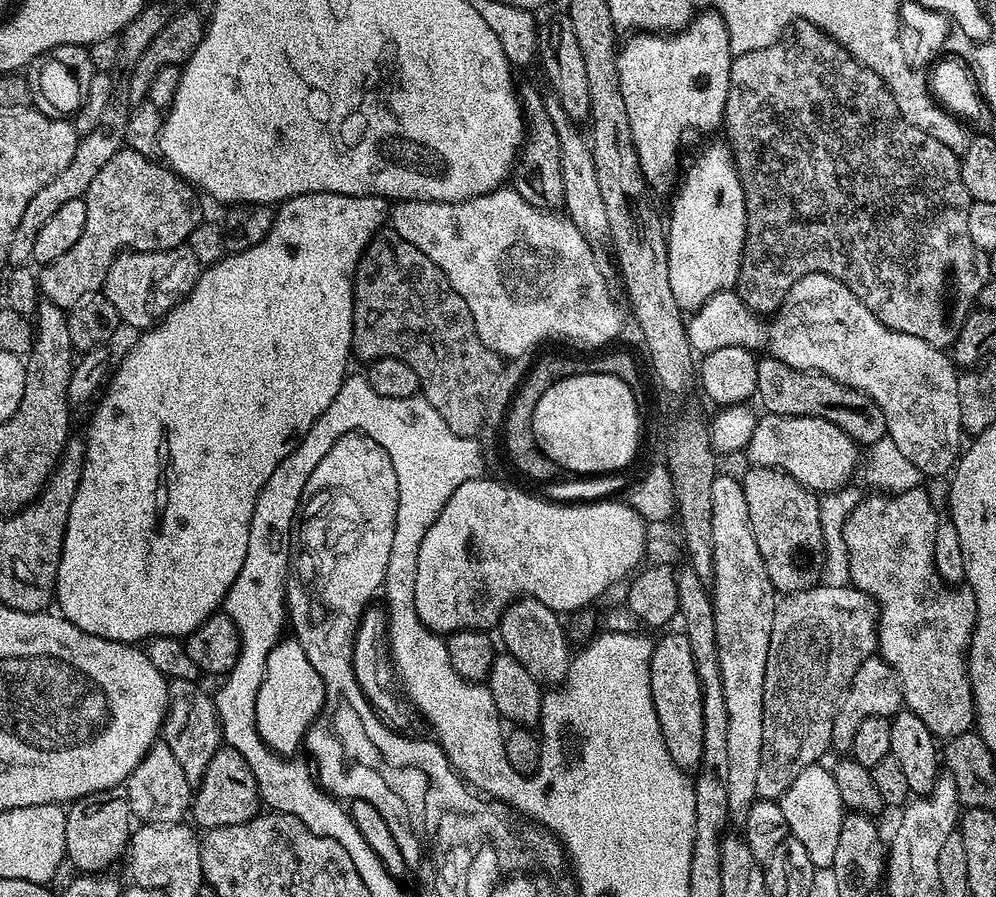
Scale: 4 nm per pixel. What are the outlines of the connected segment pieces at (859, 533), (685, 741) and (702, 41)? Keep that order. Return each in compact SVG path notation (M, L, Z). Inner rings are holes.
M923 487L911 488L905 492L895 494L872 494L865 495L861 499L858 507L852 511L844 523L844 537L846 538L846 554L850 560L850 584L851 587L862 590L866 595L871 596L876 602L878 609L878 619L876 622L876 647L878 655L894 670L894 674L900 683L903 707L907 711L918 714L922 722L926 722L926 730L930 730L937 738L951 738L963 732L973 731L976 723L976 707L974 706L974 694L972 693L972 683L968 677L968 644L972 641L972 632L976 628L976 599L972 589L967 586L949 586L940 579L934 566L934 534L936 533L936 518L938 509L932 505L930 497L924 493ZM916 624L922 627L916 632Z
M676 630L676 632L665 631L659 641L658 639L652 646L652 657L648 665L650 666L650 694L652 695L652 701L654 702L654 710L658 714L658 722L660 723L660 729L662 730L662 738L666 742L666 750L670 750L670 758L675 762L677 766L685 770L695 770L700 767L700 759L702 758L702 686L698 682L698 670L696 669L696 663L694 662L694 650L690 650L690 638L686 638L683 631Z
M704 10L693 15L691 22L681 32L657 34L638 32L627 37L619 45L618 82L622 82L622 99L626 102L626 115L630 117L630 134L634 134L634 150L638 150L638 162L653 193L671 193L677 187L682 172L680 147L691 136L704 136L721 127L724 122L726 98L730 90L730 70L734 53L730 50L730 38L726 22L715 10Z

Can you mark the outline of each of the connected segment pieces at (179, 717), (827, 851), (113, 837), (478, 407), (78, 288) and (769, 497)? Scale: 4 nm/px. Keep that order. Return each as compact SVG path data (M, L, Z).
M168 680L168 713L164 716L163 743L170 746L174 759L182 766L186 778L193 786L199 784L210 766L210 758L222 747L220 719L216 713L216 701L199 688L196 680Z
M814 763L806 770L802 770L802 774L798 774L798 778L794 778L790 790L786 790L786 794L781 796L778 802L782 806L782 814L786 814L791 839L802 842L802 847L805 848L813 869L824 868L824 870L828 870L831 869L834 862L834 853L838 846L838 834L842 834L842 822L846 815L846 809L842 798L838 798L838 786L834 782L831 771L827 767L820 767L824 766Z
M123 787L108 788L105 792L95 792L83 796L81 800L73 800L66 811L66 860L76 867L80 874L100 874L108 868L120 855L125 855L130 844L130 827L128 820L132 811L128 805L128 793Z
M377 234L368 244L368 249L356 267L356 289L354 290L354 330L352 350L355 359L371 362L378 358L402 358L406 366L414 369L420 379L420 392L425 400L442 414L442 422L459 436L479 437L488 416L488 403L496 392L500 371L505 361L494 350L490 350L478 338L474 326L474 314L466 306L466 298L450 286L450 278L418 246L406 242L395 234Z
M125 146L118 154L114 154L114 158L110 158L110 162L106 162L106 166L102 166L102 170L98 170L98 174L94 177L94 182L90 182L90 190L86 190L86 194L82 198L86 202L86 230L82 230L82 238L78 238L78 242L74 242L74 246L70 246L70 250L66 250L66 254L62 254L62 258L54 258L54 262L45 264L39 269L38 283L43 299L54 302L58 307L65 310L70 309L74 306L74 302L79 302L80 299L86 298L86 294L94 294L103 289L110 266L116 261L116 257L120 253L126 251L161 252L162 250L170 250L171 248L187 245L192 231L202 223L202 216L200 216L201 197L198 195L197 189L193 188L188 181L181 179L180 176L176 175L171 168L163 163L157 162L155 164L156 162L153 157L143 156L132 148Z
M752 466L747 470L749 472L742 476L746 510L750 510L754 542L758 542L758 554L762 554L762 562L766 566L770 582L780 594L791 594L816 587L824 575L824 535L820 521L820 500L794 478L790 478L785 472L779 472L776 468Z

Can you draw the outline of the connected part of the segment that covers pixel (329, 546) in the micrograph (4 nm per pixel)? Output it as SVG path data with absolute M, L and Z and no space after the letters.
M346 432L337 435L335 439L329 443L326 450L326 458L322 458L322 462L318 462L318 466L314 466L307 473L304 489L302 490L302 498L298 505L298 523L294 528L294 539L292 542L292 550L290 556L290 587L286 592L286 616L290 621L290 628L296 632L294 639L302 646L302 650L306 650L306 658L310 658L310 666L314 666L314 670L318 670L318 674L324 683L324 706L316 721L308 729L305 736L305 747L312 755L311 763L314 765L314 776L321 788L333 798L355 798L359 797L362 792L362 782L359 775L348 775L342 766L341 747L342 746L379 746L384 748L384 756L388 756L388 760L392 760L392 764L416 764L416 768L420 768L420 772L424 772L424 776L432 776L432 791L428 798L428 825L426 830L423 830L422 836L425 841L432 844L444 844L443 847L447 850L455 852L472 852L472 862L478 862L483 859L486 854L487 841L483 836L481 828L488 820L496 822L499 819L499 801L489 798L487 795L481 794L479 791L471 790L470 785L459 772L453 768L448 760L448 755L443 752L435 739L427 738L428 740L418 740L416 738L401 737L402 734L395 729L392 729L385 721L383 721L376 710L373 708L370 701L365 698L363 688L358 686L356 680L356 671L352 665L352 658L356 655L356 642L360 628L360 619L364 616L364 607L372 600L372 595L379 593L384 587L384 575L386 574L386 562L390 562L390 546L394 546L394 526L396 525L396 511L398 510L398 478L394 474L394 462L390 458L390 454L386 454L386 450L378 442L374 442L374 438L365 436L363 432Z

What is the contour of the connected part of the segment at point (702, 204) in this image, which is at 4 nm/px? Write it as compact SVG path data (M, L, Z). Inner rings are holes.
M720 142L702 149L696 161L689 168L687 165L683 169L682 179L672 198L672 213L666 216L670 290L674 290L674 298L680 303L681 309L694 310L714 294L735 289L740 255L744 249L748 211L744 201L744 187L736 173L736 163L732 161L732 149L727 143Z

